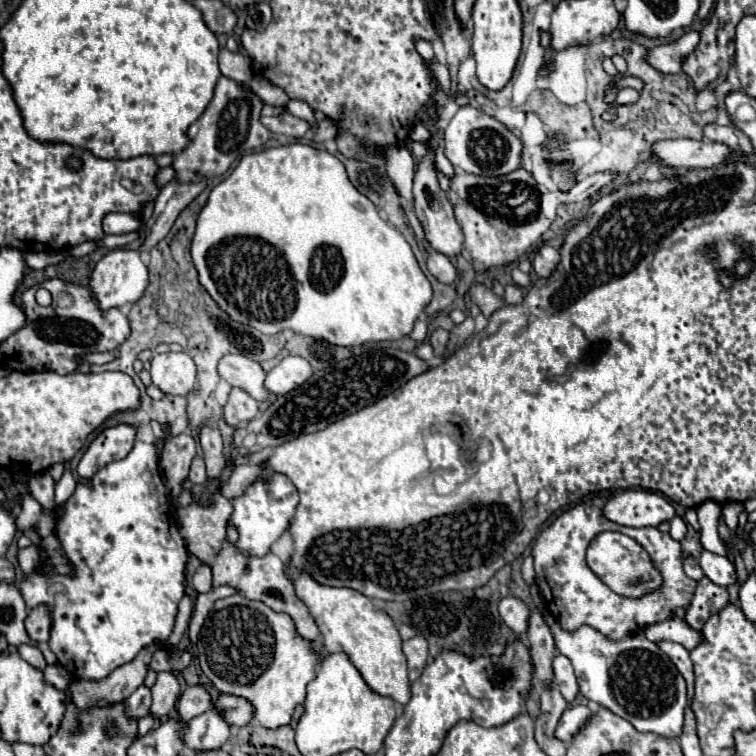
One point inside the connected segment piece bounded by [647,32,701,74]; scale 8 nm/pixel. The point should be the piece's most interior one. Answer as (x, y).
(668, 58)

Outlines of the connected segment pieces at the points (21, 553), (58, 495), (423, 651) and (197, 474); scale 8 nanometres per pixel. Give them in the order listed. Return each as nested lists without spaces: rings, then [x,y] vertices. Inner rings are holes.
[[[33,545],[18,550],[17,560],[19,560],[19,566],[23,572],[27,572],[27,574],[33,572],[33,568],[41,562],[40,552],[41,549]]]
[[[65,460],[65,472],[63,472],[61,480],[55,486],[55,504],[57,506],[65,504],[65,500],[73,494],[75,486],[77,486],[77,482],[75,482],[75,478],[71,474],[71,464],[69,464],[69,460]]]
[[[415,636],[415,638],[411,638],[411,640],[405,640],[405,642],[403,642],[403,652],[405,652],[405,656],[407,656],[409,682],[413,684],[413,682],[421,676],[421,672],[423,672],[423,668],[425,668],[425,664],[427,664],[427,656],[429,656],[427,640],[425,640],[423,636]]]
[[[195,456],[191,462],[191,470],[189,470],[189,480],[193,480],[195,484],[203,484],[207,478],[207,470],[205,470],[205,462],[201,456]]]

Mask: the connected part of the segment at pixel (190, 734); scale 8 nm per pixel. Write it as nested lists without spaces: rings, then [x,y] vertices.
[[[209,708],[193,718],[185,730],[185,746],[201,752],[201,748],[221,748],[231,736],[231,726],[225,722],[219,708]]]

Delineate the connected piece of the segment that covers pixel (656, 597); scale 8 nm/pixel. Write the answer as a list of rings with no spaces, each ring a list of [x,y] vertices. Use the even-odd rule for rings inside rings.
[[[589,500],[573,506],[571,510],[557,516],[535,540],[535,546],[531,550],[535,558],[535,572],[537,572],[537,586],[543,594],[547,610],[553,614],[553,618],[559,622],[559,626],[567,632],[579,630],[583,624],[599,630],[603,636],[609,636],[611,640],[621,640],[633,632],[641,632],[647,626],[671,618],[675,612],[685,612],[691,604],[691,598],[695,594],[695,580],[689,580],[683,572],[683,558],[681,558],[681,546],[679,542],[673,542],[673,538],[665,532],[659,532],[655,527],[631,528],[621,526],[607,520],[601,514],[605,506],[605,500]],[[605,531],[618,531],[633,540],[637,540],[649,554],[649,558],[659,564],[659,574],[663,578],[661,588],[655,592],[649,592],[641,598],[627,598],[617,596],[607,584],[603,584],[593,570],[585,562],[585,550],[595,534]]]

